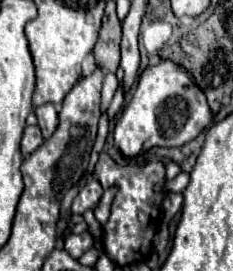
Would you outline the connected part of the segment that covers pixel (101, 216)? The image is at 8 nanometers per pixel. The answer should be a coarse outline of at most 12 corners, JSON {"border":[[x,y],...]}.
{"border":[[116,187],[104,191],[98,207],[94,209],[96,221],[104,225],[110,217],[110,203]]}

